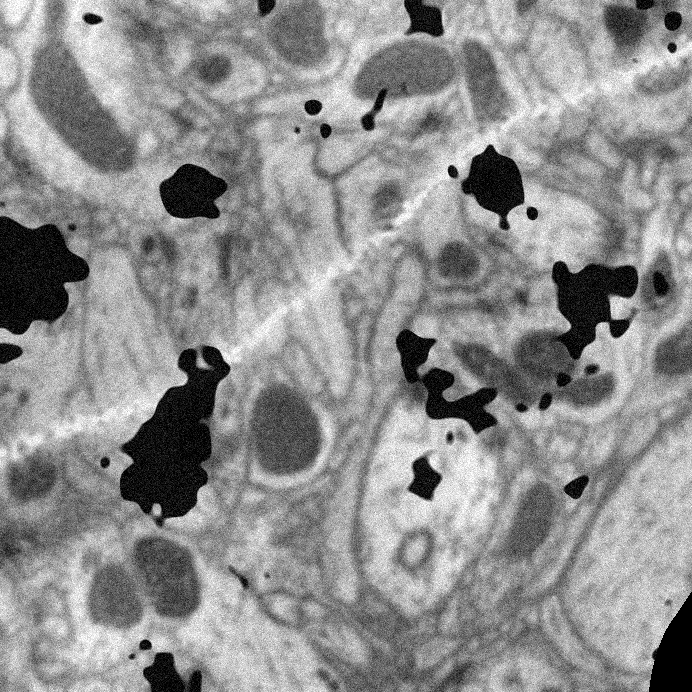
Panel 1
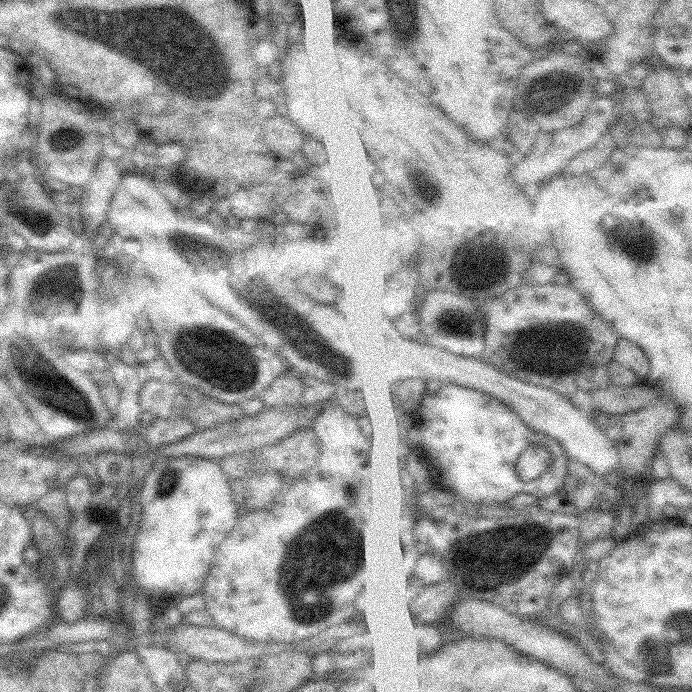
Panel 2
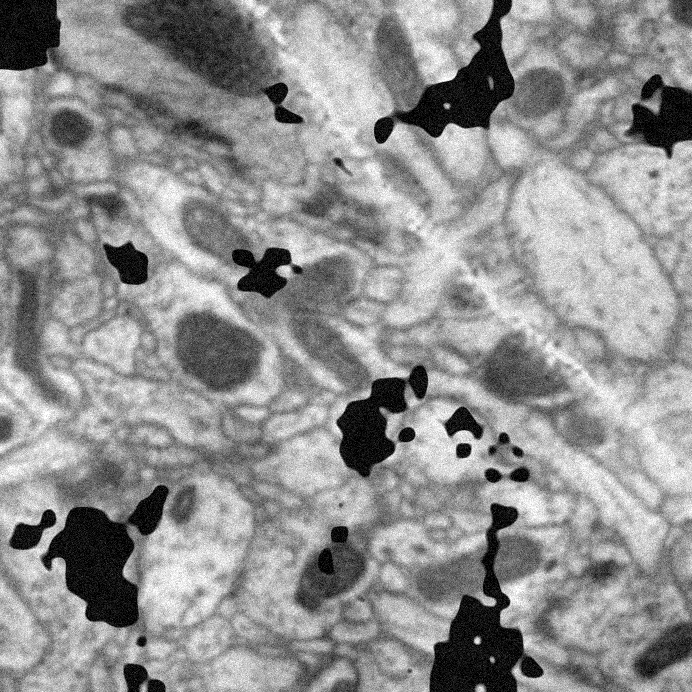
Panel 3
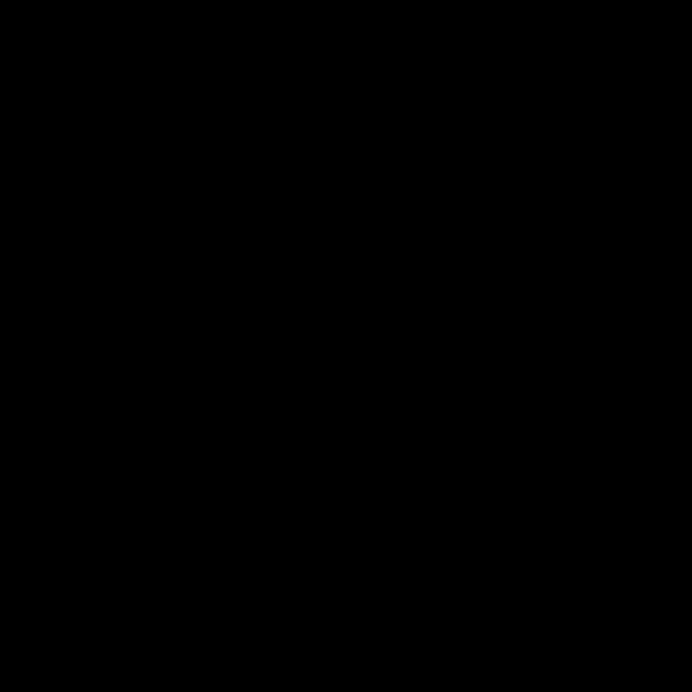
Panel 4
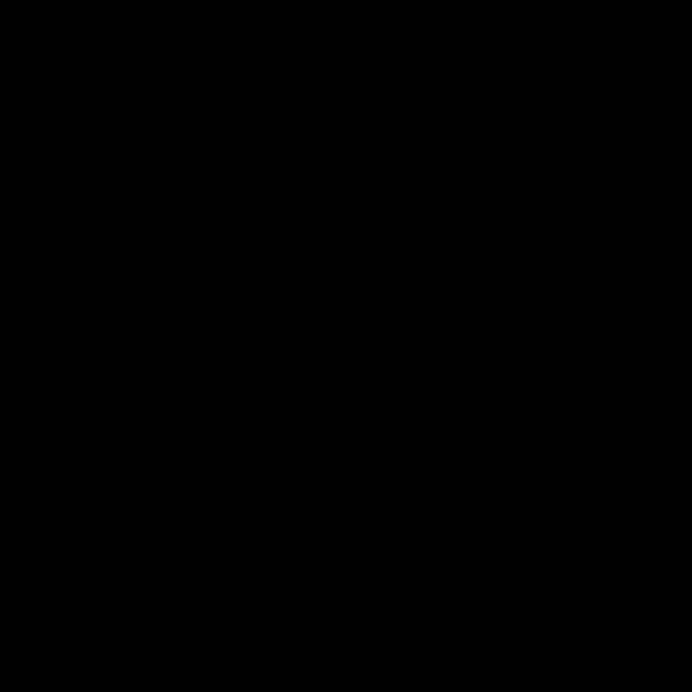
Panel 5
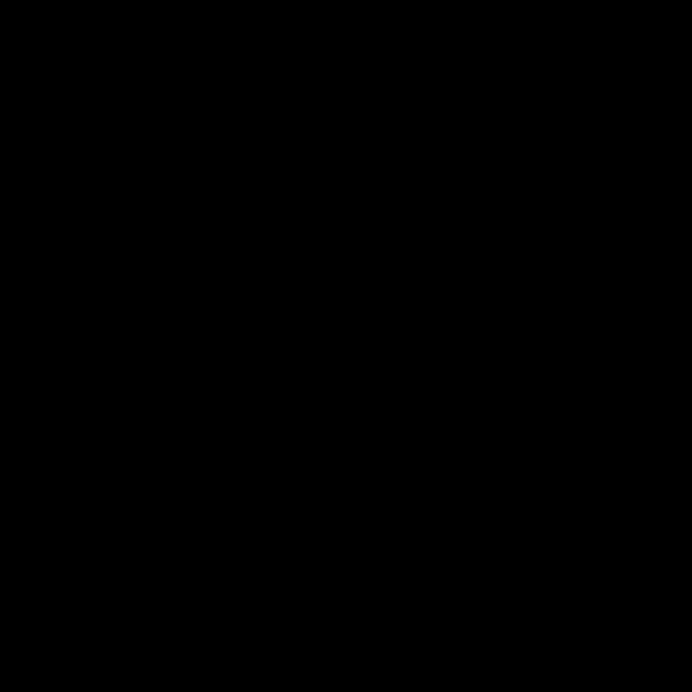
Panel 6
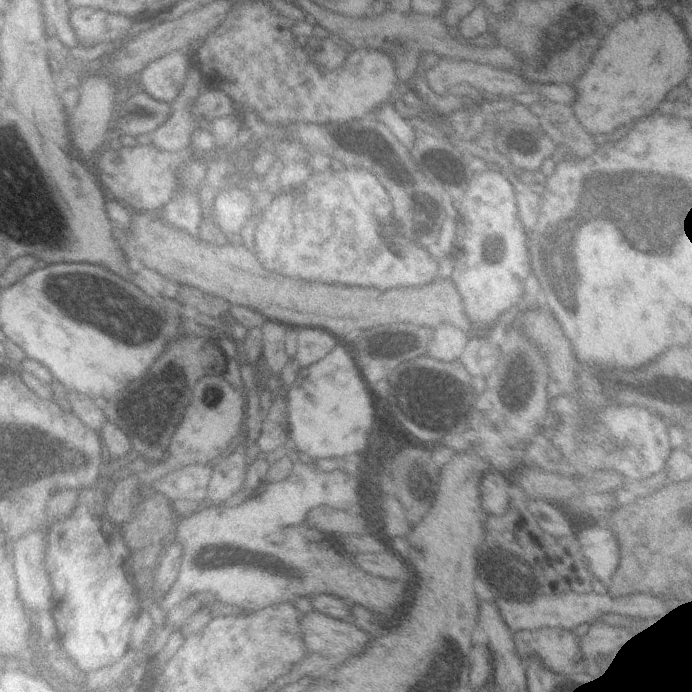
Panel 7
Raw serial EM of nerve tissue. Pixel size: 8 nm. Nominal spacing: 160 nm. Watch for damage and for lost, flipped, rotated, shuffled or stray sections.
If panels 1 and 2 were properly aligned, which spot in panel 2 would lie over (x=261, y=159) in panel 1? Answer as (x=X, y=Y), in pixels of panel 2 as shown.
(x=167, y=214)

